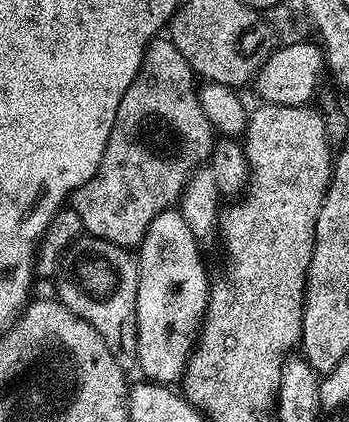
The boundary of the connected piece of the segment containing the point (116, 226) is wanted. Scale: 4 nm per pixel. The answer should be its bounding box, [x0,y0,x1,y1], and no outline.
[71,36,215,247]

